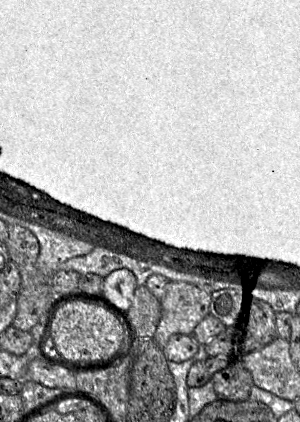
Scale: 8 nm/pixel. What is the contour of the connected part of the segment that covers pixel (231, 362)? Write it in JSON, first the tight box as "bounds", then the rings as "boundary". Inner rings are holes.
{"bounds":[210,356,253,401],"boundary":[[[240,356],[224,359],[224,363],[213,373],[210,380],[220,399],[228,401],[250,399],[253,380]]]}

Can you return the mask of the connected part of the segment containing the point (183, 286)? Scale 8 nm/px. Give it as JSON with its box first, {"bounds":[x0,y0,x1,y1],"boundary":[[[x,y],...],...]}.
{"bounds":[152,281,210,349],"boundary":[[[167,281],[165,294],[160,303],[161,317],[152,340],[163,349],[171,336],[191,335],[200,321],[209,315],[210,293],[186,282]]]}

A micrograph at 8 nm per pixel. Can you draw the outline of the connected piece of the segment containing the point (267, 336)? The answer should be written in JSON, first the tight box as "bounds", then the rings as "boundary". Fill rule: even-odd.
{"bounds":[234,298,277,355],"boundary":[[[249,298],[234,323],[238,355],[259,350],[277,338],[276,312],[260,298]]]}

